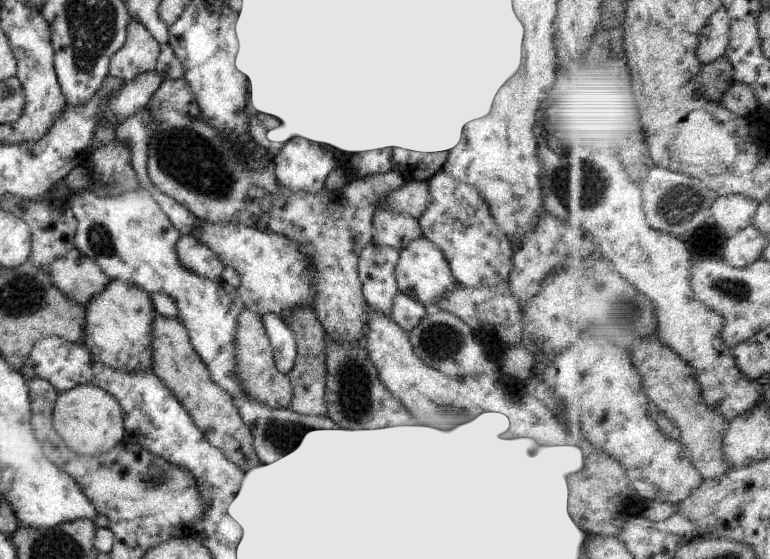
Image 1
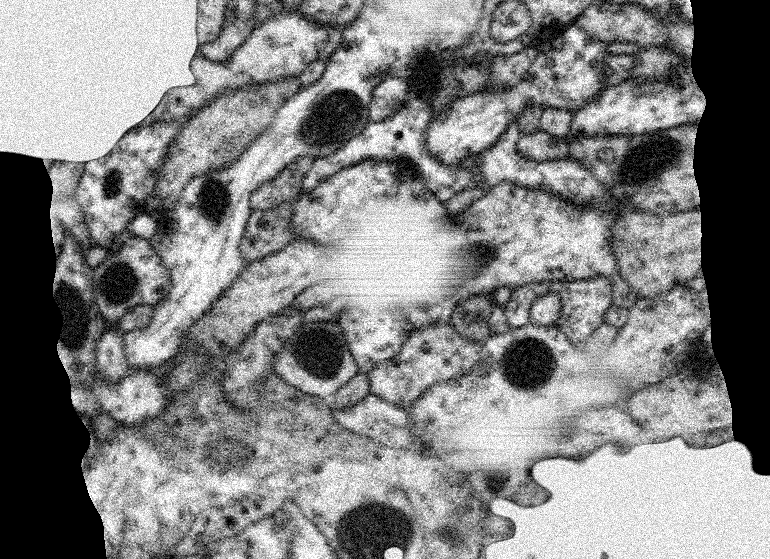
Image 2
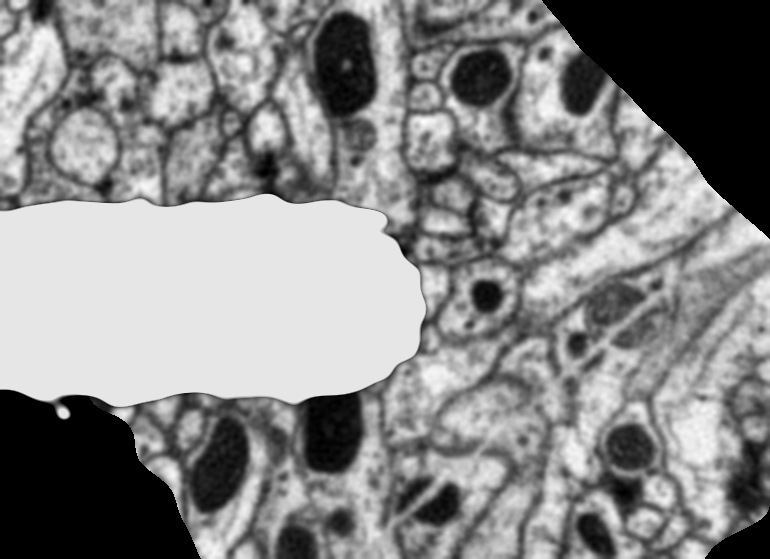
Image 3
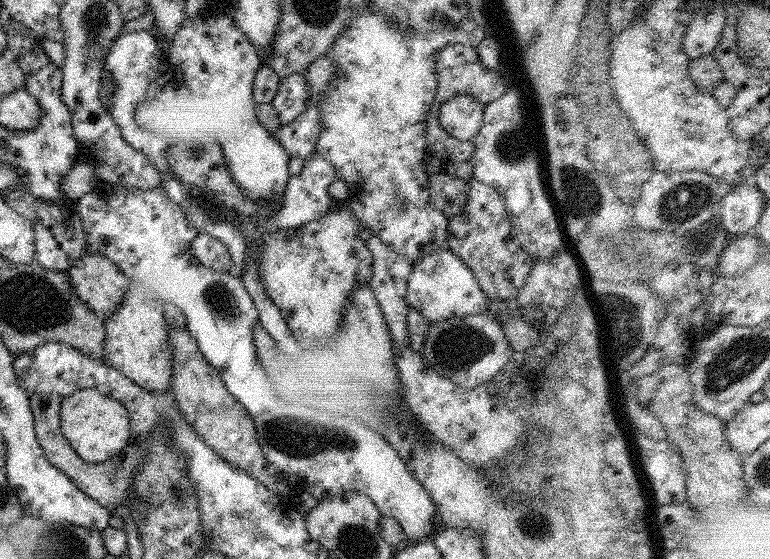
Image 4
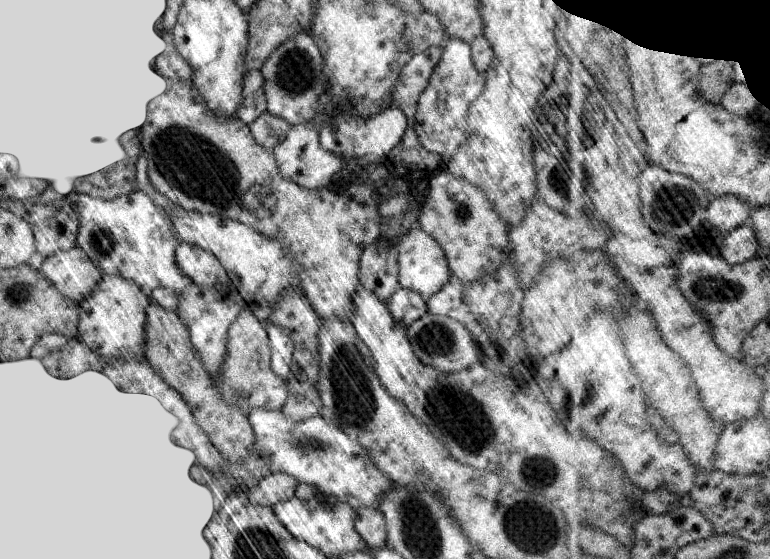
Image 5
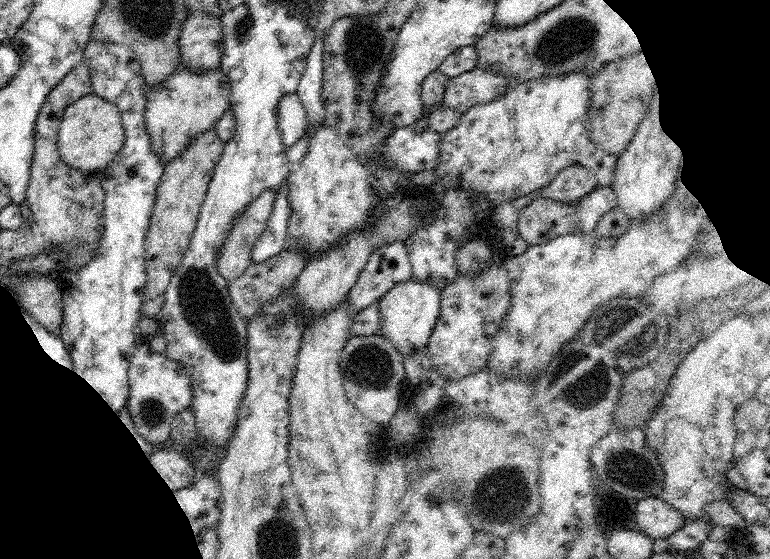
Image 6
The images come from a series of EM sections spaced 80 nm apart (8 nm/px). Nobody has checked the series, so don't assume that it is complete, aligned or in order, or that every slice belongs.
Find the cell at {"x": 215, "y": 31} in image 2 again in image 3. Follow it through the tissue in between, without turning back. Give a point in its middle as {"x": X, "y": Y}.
{"x": 83, "y": 145}

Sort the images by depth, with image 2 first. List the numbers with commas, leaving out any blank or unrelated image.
2, 4, 6, 1, 5, 3

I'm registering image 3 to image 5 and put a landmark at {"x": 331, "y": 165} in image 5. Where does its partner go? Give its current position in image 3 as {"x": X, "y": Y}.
{"x": 436, "y": 163}

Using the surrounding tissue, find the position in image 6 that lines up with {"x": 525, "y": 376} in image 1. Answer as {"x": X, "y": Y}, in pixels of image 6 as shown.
{"x": 394, "y": 449}

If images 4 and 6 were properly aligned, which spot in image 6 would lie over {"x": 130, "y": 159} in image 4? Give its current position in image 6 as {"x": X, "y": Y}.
{"x": 318, "y": 0}

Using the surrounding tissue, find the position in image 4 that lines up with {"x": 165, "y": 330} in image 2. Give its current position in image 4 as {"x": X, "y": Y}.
{"x": 410, "y": 502}

